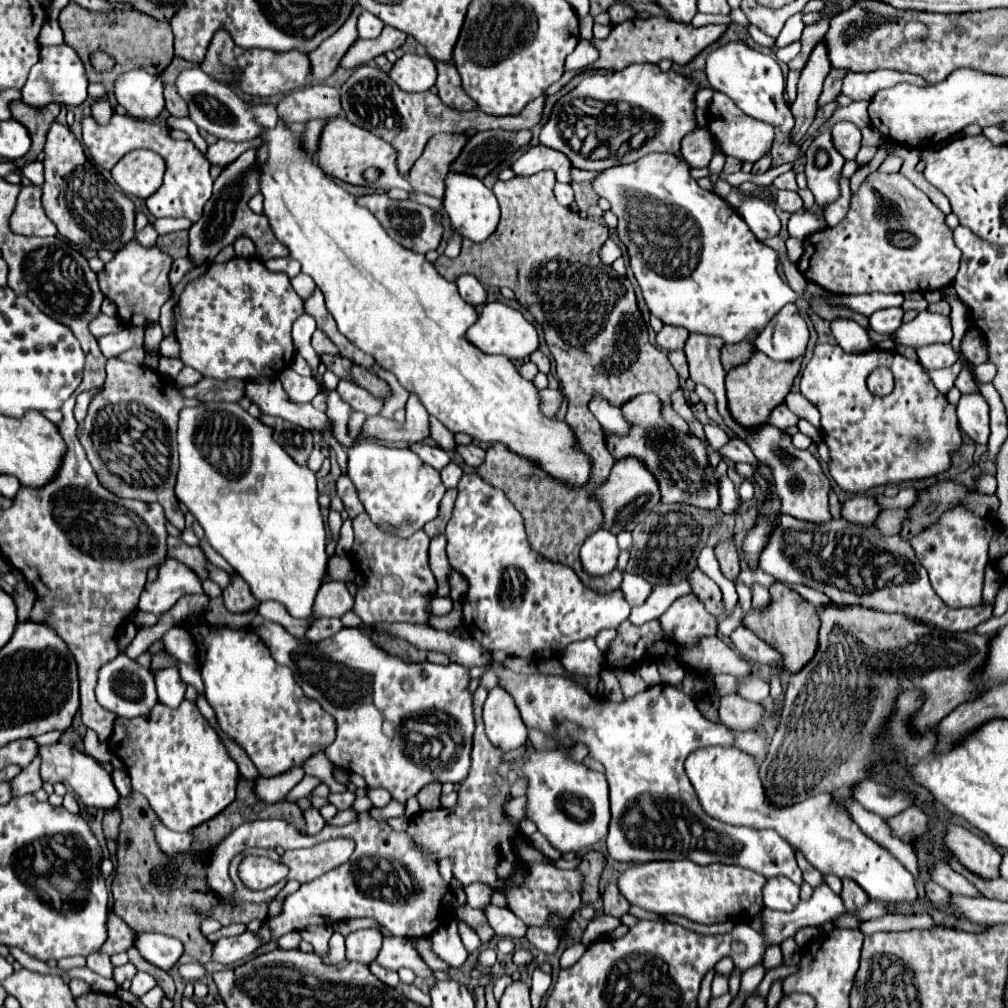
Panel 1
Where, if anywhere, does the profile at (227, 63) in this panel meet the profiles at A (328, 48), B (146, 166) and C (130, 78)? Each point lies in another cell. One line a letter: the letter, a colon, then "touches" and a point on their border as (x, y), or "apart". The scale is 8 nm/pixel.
A: touches (310, 67)
B: apart
C: apart

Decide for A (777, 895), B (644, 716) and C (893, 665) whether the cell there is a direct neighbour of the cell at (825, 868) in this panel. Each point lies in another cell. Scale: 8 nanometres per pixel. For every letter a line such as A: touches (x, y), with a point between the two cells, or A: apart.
A: apart
B: touches (718, 818)
C: touches (793, 803)

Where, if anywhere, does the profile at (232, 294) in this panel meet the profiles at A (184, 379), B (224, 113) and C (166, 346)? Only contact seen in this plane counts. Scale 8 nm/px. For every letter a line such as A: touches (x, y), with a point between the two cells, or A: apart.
A: touches (194, 369)
B: apart
C: touches (178, 343)

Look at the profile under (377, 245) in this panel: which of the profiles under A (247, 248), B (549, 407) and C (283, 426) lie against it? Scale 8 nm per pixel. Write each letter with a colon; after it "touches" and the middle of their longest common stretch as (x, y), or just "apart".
A: apart
B: touches (540, 407)
C: apart

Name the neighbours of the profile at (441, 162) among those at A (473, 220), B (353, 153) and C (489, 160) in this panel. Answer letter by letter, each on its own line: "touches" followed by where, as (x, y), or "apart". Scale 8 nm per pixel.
A: touches (445, 184)
B: touches (419, 191)
C: touches (456, 156)

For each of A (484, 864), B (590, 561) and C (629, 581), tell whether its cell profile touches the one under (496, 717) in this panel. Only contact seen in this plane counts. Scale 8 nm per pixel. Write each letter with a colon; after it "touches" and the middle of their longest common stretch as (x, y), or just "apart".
A: touches (484, 728)
B: apart
C: apart

